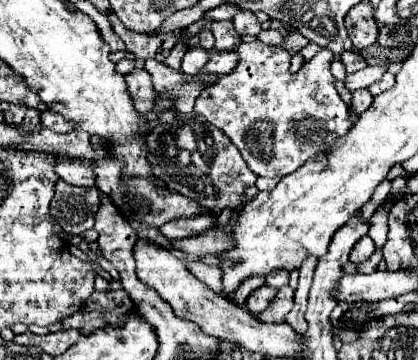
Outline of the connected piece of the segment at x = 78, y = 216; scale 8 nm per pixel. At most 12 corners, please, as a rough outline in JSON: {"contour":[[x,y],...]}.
{"contour":[[58,179],[50,215],[66,233],[94,227],[100,193]]}

